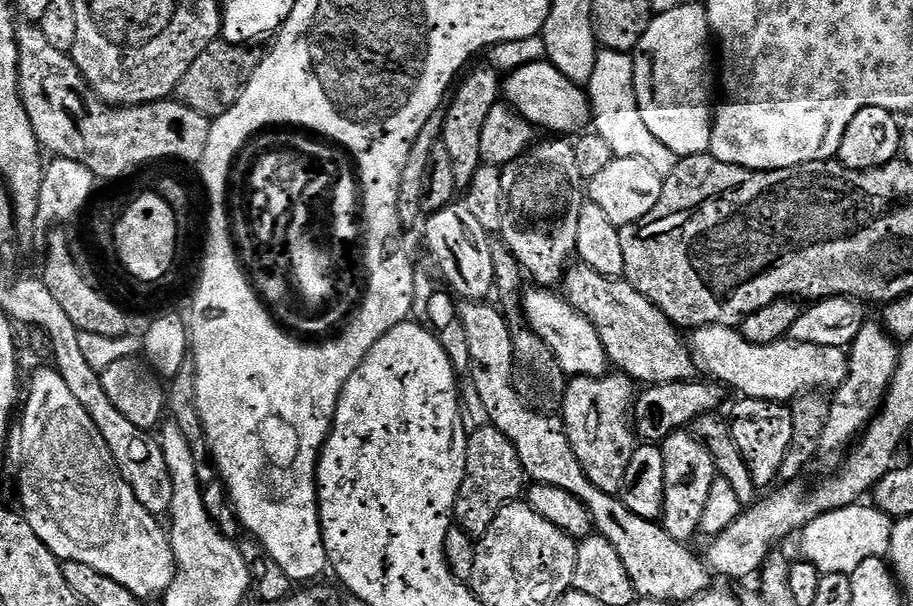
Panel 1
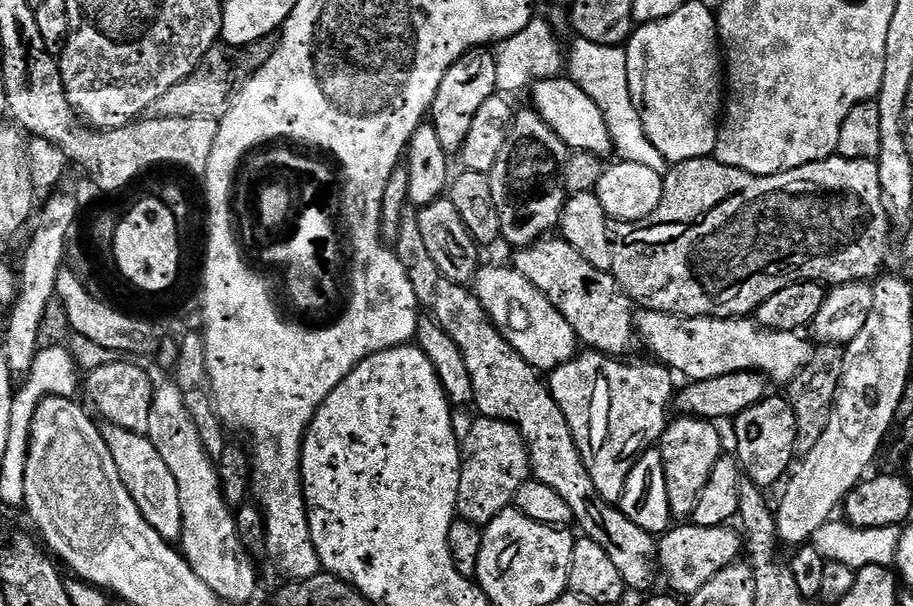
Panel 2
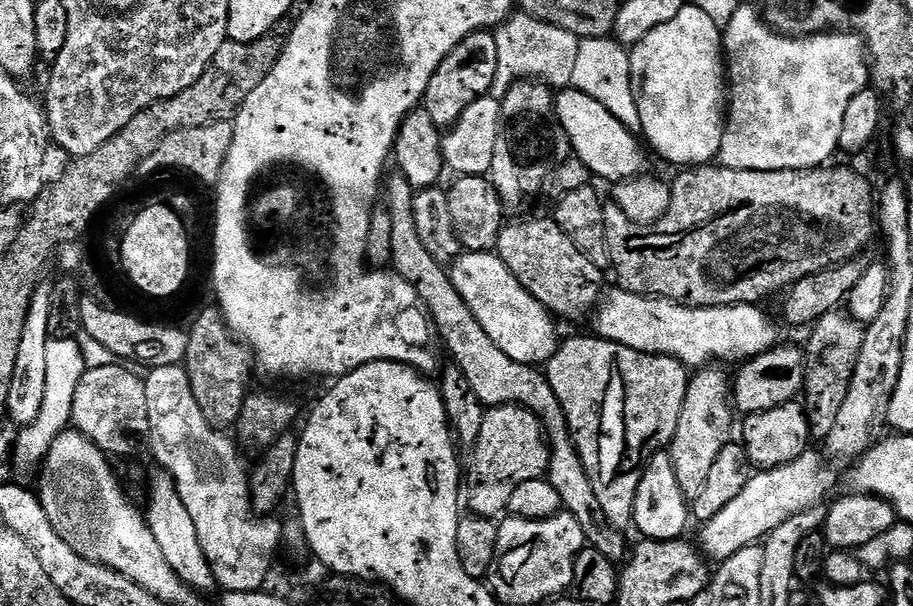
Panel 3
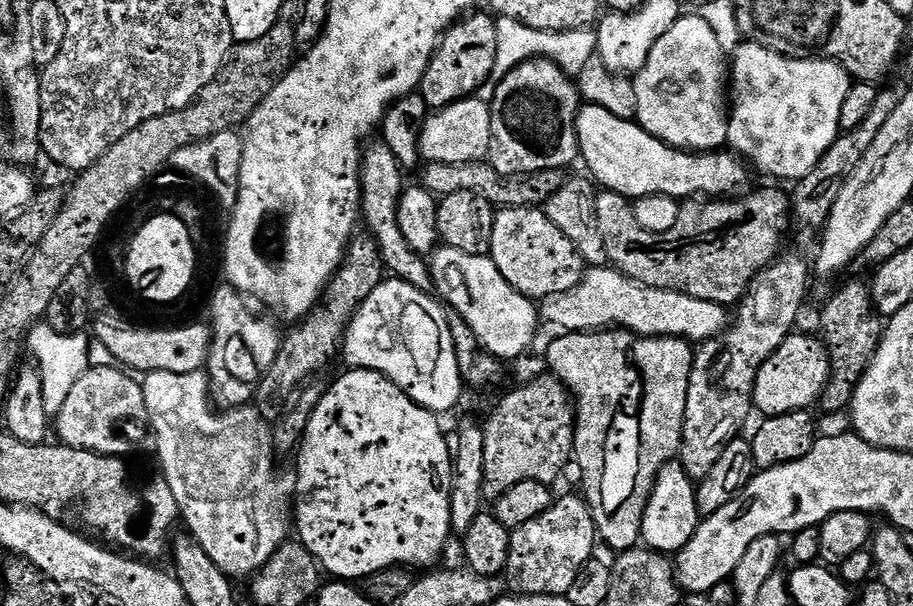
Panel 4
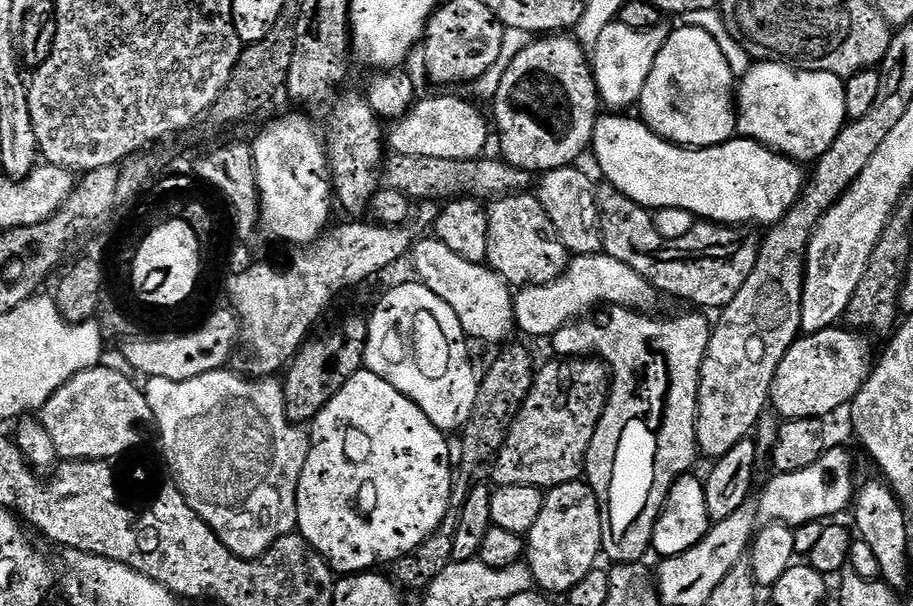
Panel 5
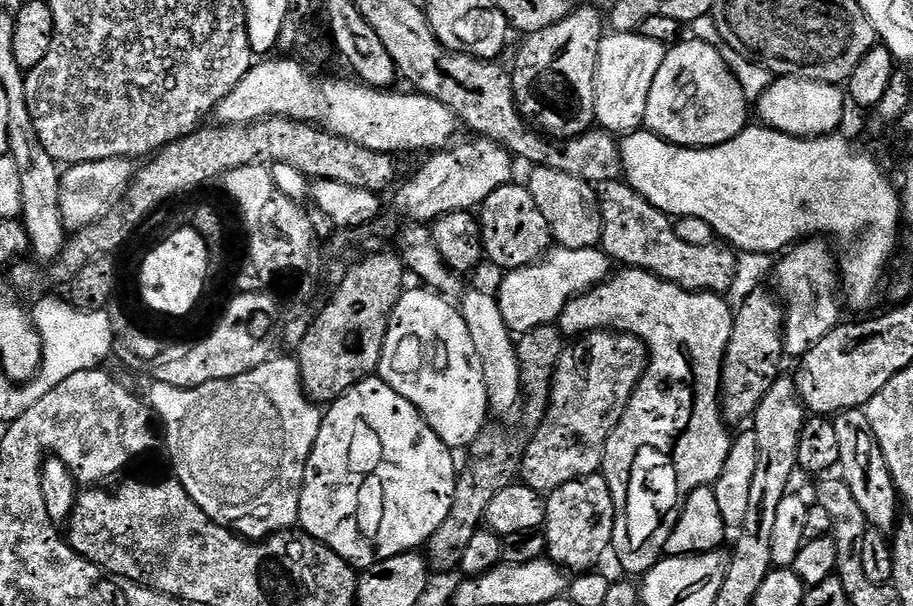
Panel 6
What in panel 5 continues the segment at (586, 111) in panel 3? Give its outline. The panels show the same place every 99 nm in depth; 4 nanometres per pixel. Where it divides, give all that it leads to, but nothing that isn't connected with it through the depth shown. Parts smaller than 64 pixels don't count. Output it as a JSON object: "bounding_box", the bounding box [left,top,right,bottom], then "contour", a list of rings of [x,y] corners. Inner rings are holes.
{"bounding_box":[590,115,806,226],"contour":[[[601,115],[592,131],[590,148],[593,153],[596,151],[596,160],[604,171],[603,179],[643,208],[686,210],[693,217],[721,226],[741,226],[740,224],[748,224],[751,220],[756,224],[771,226],[779,224],[806,183],[805,173],[800,173],[801,165],[797,161],[777,154],[757,140],[733,138],[725,144],[715,144],[712,148],[685,148],[664,136],[660,137],[658,133],[652,132],[656,130],[648,124],[637,120]]]}

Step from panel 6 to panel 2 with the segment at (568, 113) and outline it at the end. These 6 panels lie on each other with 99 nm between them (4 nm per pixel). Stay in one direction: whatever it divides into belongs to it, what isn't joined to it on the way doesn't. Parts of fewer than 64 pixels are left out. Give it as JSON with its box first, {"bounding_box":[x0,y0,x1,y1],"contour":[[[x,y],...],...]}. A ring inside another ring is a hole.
{"bounding_box":[490,107,570,249],"contour":[[[531,107],[517,111],[512,117],[512,127],[502,146],[502,154],[498,154],[498,162],[494,162],[490,173],[493,192],[493,206],[500,216],[500,234],[503,243],[513,244],[513,249],[529,247],[547,237],[551,230],[559,229],[564,204],[569,198],[565,187],[565,168],[570,157],[568,145],[550,130],[550,126]]]}

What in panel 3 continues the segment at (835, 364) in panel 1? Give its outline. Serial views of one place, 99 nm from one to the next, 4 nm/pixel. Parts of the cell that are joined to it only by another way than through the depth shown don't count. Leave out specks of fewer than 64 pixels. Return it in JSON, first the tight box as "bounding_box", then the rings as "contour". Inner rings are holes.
{"bounding_box":[595,286,777,370],"contour":[[[616,286],[614,290],[605,291],[602,299],[595,305],[596,312],[596,328],[595,335],[609,340],[610,342],[618,342],[622,346],[630,346],[630,350],[638,350],[646,354],[654,354],[655,356],[669,356],[678,362],[682,362],[685,368],[689,370],[699,370],[705,366],[711,365],[713,362],[724,362],[720,360],[736,360],[735,362],[743,362],[752,359],[753,356],[761,356],[763,352],[777,347],[776,328],[772,325],[772,320],[766,313],[756,304],[731,304],[730,306],[706,306],[705,308],[695,308],[692,304],[681,304],[679,300],[670,300],[662,296],[639,296],[637,292],[625,292],[623,288]]]}

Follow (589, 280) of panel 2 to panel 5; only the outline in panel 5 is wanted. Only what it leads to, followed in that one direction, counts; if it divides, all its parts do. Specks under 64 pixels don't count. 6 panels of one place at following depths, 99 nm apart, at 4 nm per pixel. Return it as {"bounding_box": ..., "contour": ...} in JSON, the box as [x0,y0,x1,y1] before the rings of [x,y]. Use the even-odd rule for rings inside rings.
{"bounding_box":[487,194,570,289],"contour":[[[532,194],[501,196],[491,201],[487,209],[488,256],[487,263],[493,272],[509,286],[517,289],[542,286],[556,279],[568,267],[570,253],[556,236],[544,212],[535,210],[537,197]]]}

